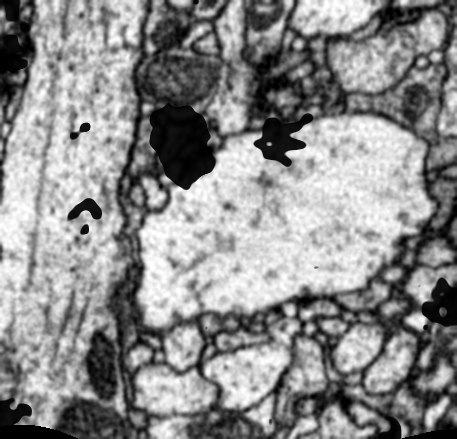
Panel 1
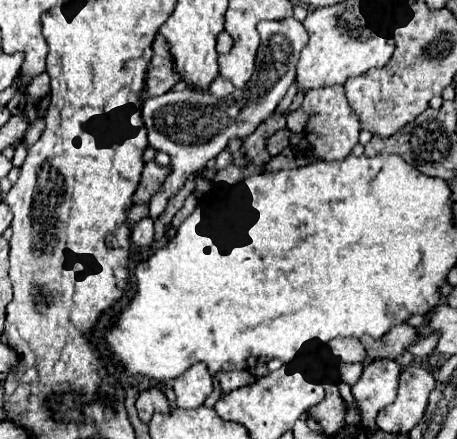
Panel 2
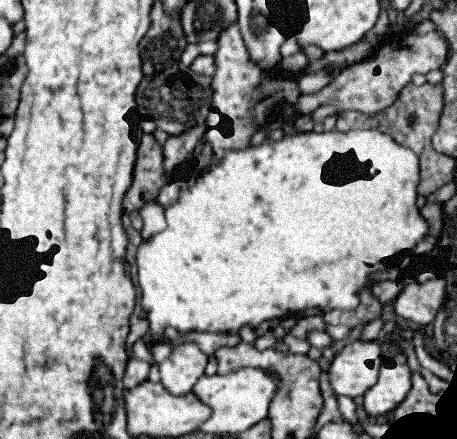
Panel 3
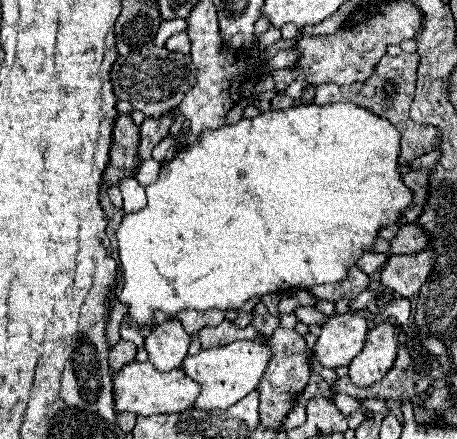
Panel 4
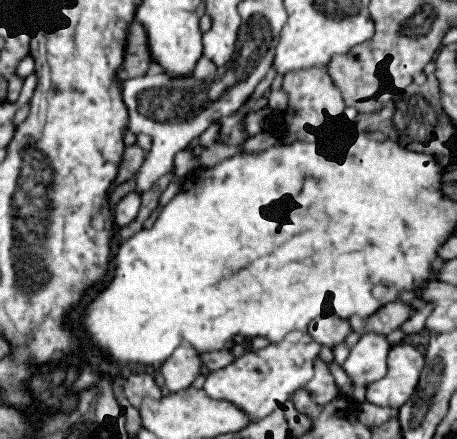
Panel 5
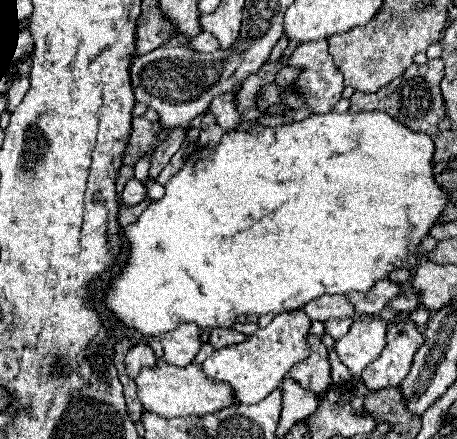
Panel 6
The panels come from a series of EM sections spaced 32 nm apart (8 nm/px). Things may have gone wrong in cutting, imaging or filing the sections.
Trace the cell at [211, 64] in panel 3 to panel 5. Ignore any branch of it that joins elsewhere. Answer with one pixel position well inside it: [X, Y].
[205, 68]

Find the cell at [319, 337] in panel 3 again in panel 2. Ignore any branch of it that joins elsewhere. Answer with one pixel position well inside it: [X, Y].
[350, 373]

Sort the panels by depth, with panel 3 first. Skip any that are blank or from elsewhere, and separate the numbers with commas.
3, 4, 1, 6, 2, 5

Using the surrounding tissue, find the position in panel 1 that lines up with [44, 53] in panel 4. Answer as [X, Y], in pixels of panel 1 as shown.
[73, 50]

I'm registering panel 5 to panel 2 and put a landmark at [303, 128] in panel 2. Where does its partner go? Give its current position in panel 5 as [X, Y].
[286, 106]

